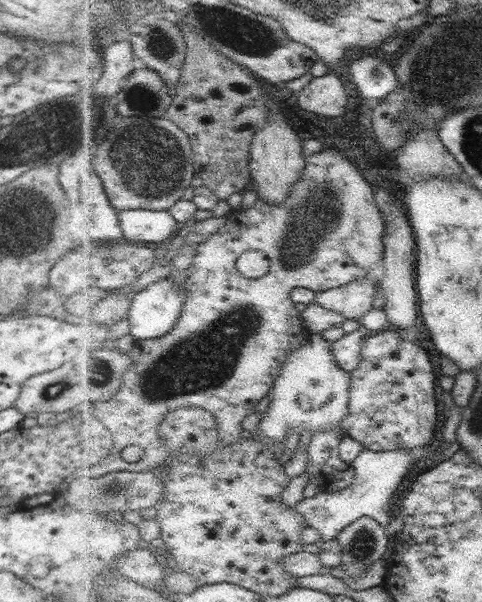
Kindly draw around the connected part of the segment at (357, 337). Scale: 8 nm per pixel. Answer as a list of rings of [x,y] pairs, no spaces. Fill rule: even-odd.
[[[355,330],[345,334],[340,340],[333,342],[334,354],[342,368],[353,372],[359,369],[363,361],[363,348],[370,331]]]

